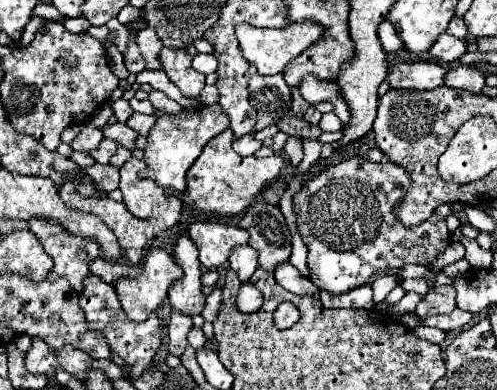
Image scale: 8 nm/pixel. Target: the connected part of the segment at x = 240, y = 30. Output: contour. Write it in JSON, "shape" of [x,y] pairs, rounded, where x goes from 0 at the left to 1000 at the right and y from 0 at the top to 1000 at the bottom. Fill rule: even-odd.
{"shape":[[[620,54],[620,59],[588,59],[579,64],[579,74],[519,74],[487,59],[475,69],[475,95],[487,121],[487,141],[507,167],[515,167],[523,192],[555,192],[567,187],[592,146],[612,136],[612,126],[624,126],[628,110],[636,110],[648,95],[648,64]]]}

